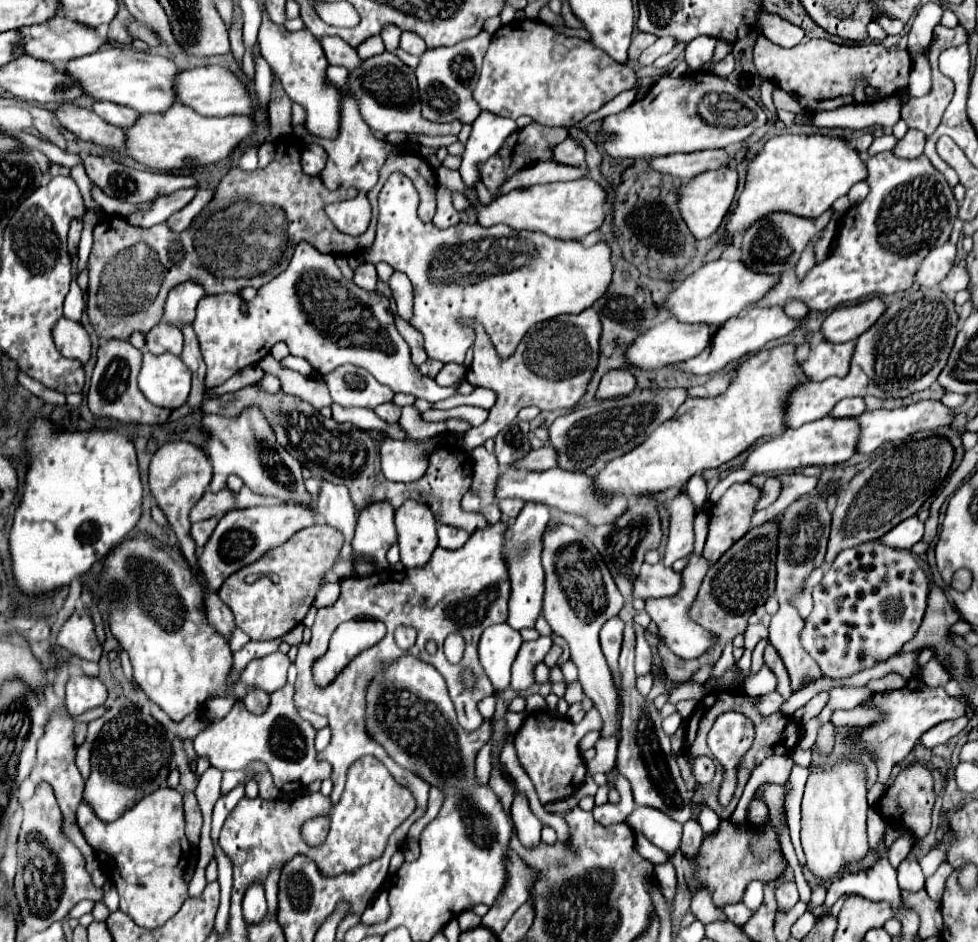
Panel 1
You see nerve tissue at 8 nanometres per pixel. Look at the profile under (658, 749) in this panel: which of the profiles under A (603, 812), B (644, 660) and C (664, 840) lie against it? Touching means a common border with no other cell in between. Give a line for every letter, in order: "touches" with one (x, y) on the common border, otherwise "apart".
A: touches (630, 787)
B: touches (635, 649)
C: touches (661, 812)

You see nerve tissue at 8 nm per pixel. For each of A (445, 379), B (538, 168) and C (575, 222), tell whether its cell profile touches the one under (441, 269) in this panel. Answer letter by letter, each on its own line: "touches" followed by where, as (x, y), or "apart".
A: touches (454, 362)
B: apart
C: touches (526, 231)

